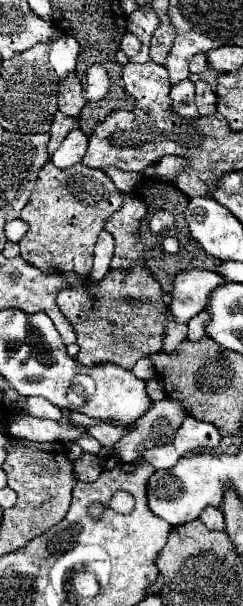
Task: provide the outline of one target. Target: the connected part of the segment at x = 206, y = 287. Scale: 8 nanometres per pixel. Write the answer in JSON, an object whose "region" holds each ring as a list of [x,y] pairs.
{"region":[[[191,269],[177,273],[171,291],[171,313],[179,323],[187,323],[191,317],[205,309],[211,291],[223,283],[225,279],[221,275],[215,275],[213,271]]]}

